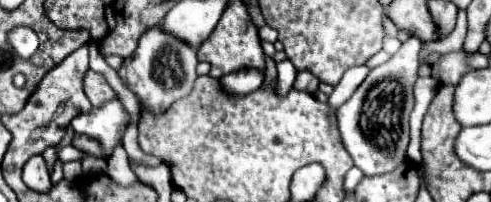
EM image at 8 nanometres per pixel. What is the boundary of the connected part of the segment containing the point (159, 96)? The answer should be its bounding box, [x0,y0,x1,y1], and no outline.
[119,26,199,112]

